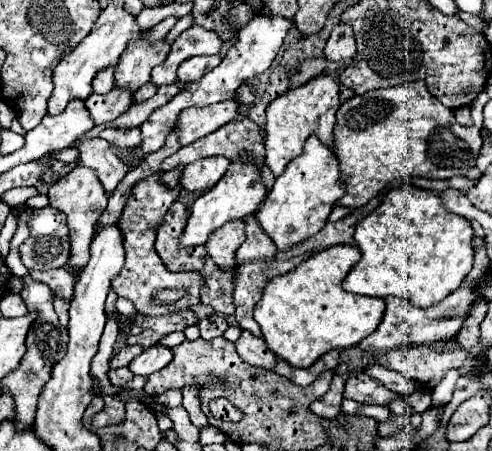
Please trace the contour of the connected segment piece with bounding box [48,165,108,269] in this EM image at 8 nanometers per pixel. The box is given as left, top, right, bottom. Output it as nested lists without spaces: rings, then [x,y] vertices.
[[[76,165],[68,175],[64,175],[62,179],[58,179],[56,183],[50,185],[50,191],[48,191],[48,199],[50,199],[50,205],[60,209],[66,217],[68,217],[68,229],[70,229],[70,239],[72,239],[72,257],[68,261],[68,265],[72,269],[82,269],[86,263],[88,263],[88,247],[90,247],[90,241],[94,237],[94,225],[98,223],[102,211],[106,209],[106,203],[108,203],[108,195],[98,179],[98,175],[86,167],[86,165]]]

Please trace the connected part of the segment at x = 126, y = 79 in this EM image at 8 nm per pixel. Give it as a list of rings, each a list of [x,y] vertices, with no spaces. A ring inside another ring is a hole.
[[[138,37],[128,45],[126,53],[116,65],[116,85],[128,85],[130,91],[140,89],[144,83],[150,81],[150,71],[166,59],[168,51],[170,45],[166,41],[146,43],[142,37]]]

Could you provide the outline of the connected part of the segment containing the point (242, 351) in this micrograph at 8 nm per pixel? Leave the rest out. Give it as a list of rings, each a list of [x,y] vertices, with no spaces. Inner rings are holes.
[[[242,331],[240,339],[234,343],[238,349],[238,355],[252,367],[260,367],[260,369],[268,369],[272,371],[278,357],[266,347],[262,337],[254,337],[248,331]]]

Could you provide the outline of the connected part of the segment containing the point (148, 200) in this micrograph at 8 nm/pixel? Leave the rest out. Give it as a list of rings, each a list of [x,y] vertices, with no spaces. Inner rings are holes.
[[[160,173],[156,175],[150,175],[142,181],[138,181],[134,187],[132,187],[132,193],[126,201],[126,207],[122,211],[122,219],[120,219],[120,229],[124,233],[124,249],[126,249],[126,263],[120,271],[120,275],[112,281],[112,289],[116,291],[118,297],[124,297],[128,301],[134,303],[136,311],[142,313],[142,315],[168,315],[168,313],[174,313],[178,309],[184,309],[184,307],[192,307],[200,301],[200,287],[202,287],[202,279],[200,275],[194,275],[194,273],[170,273],[156,249],[154,249],[154,239],[156,239],[156,227],[162,223],[164,219],[164,213],[168,211],[168,207],[178,199],[178,191],[180,191],[180,185],[174,187],[174,189],[168,189],[160,183]],[[164,289],[178,289],[178,291],[184,291],[184,295],[172,303],[172,305],[158,305],[154,301],[154,295],[158,291],[164,291]]]

